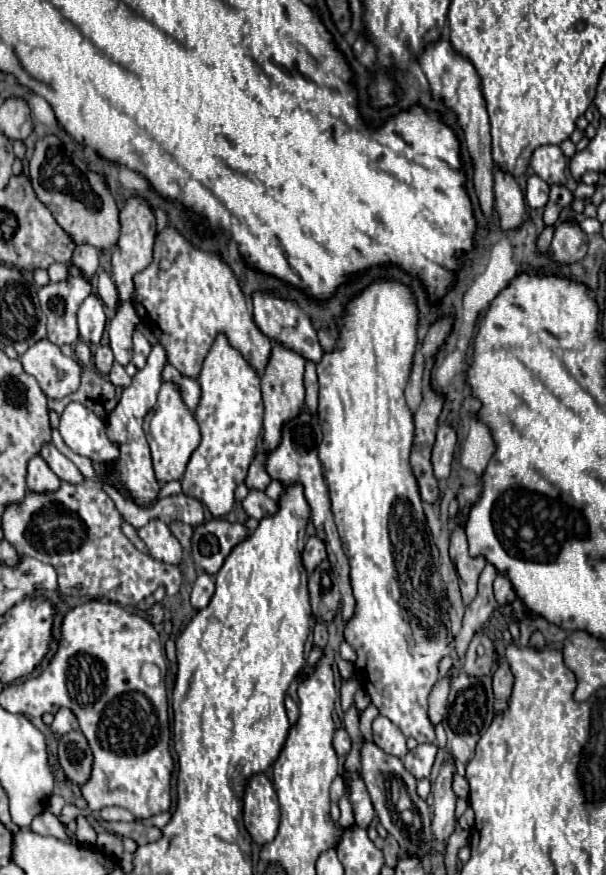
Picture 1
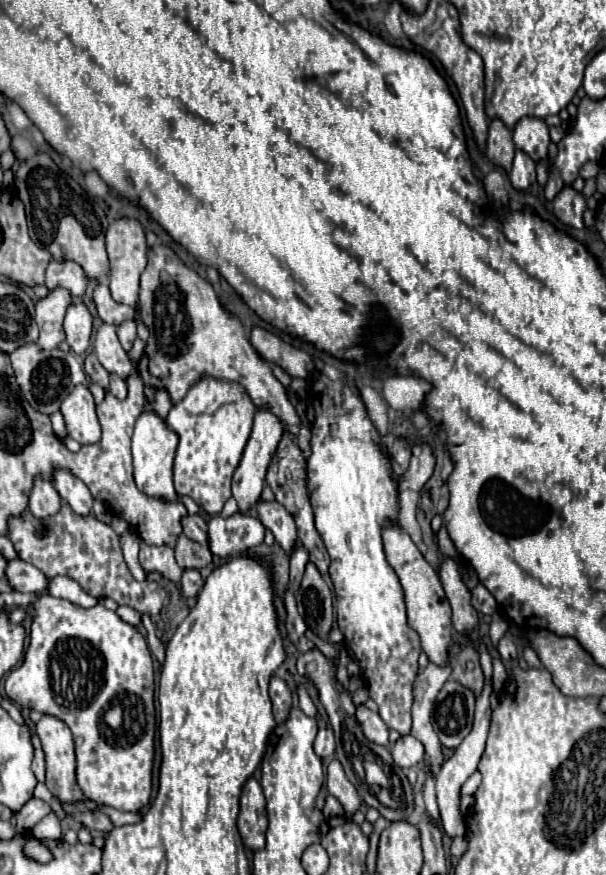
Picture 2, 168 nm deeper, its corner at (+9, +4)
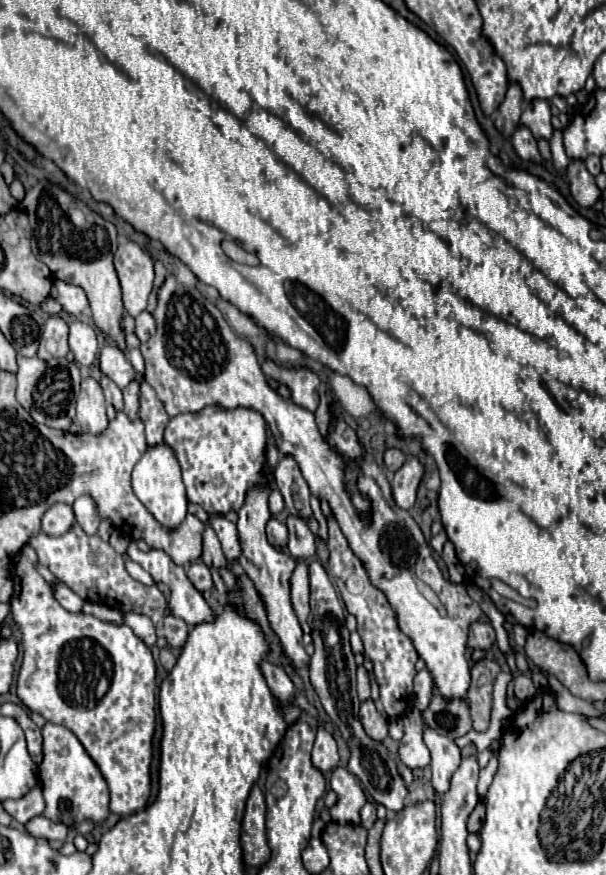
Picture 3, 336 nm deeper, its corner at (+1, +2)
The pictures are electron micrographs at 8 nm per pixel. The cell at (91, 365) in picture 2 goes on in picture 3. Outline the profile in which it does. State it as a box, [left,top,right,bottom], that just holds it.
[100,376,122,410]

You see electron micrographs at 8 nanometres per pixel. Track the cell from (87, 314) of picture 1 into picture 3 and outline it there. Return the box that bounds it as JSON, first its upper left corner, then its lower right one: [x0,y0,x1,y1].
[70,320,98,366]

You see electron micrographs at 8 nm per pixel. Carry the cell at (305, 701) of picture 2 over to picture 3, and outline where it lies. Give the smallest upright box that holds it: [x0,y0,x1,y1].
[312,724,338,772]

